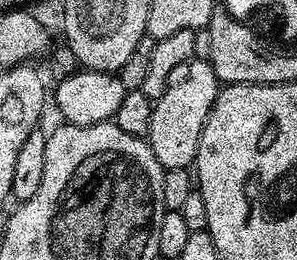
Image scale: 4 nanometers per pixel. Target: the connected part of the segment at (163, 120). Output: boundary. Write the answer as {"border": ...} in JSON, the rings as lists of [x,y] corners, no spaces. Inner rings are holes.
{"border":[[[197,56],[186,60],[186,64],[178,64],[174,72],[166,80],[166,88],[155,99],[150,128],[146,141],[158,164],[165,170],[188,168],[196,161],[198,140],[202,136],[202,128],[210,116],[210,108],[220,94],[222,84],[216,79],[211,62]]]}

